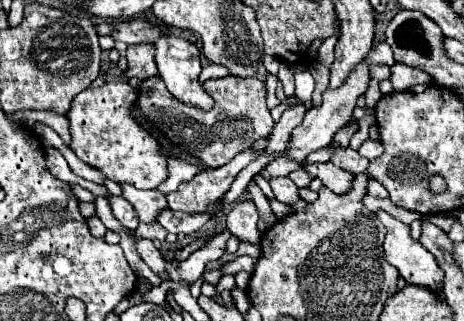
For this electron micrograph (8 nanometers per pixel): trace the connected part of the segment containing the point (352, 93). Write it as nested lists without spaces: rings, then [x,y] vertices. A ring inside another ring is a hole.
[[[383,42],[383,44],[373,46],[373,52],[367,56],[367,60],[363,60],[361,66],[357,66],[357,68],[349,74],[349,78],[345,80],[345,84],[343,84],[341,88],[337,88],[337,90],[325,90],[325,94],[323,94],[323,106],[307,110],[303,122],[291,132],[291,138],[289,138],[287,148],[279,154],[279,158],[275,158],[273,162],[269,162],[269,164],[259,172],[259,176],[263,176],[265,180],[273,180],[273,178],[279,178],[279,176],[289,176],[289,172],[297,170],[297,168],[303,164],[303,160],[305,160],[311,152],[329,146],[331,140],[333,140],[333,136],[349,122],[357,98],[359,98],[361,94],[365,94],[367,82],[369,82],[369,66],[371,66],[371,64],[389,64],[389,66],[393,66],[393,62],[395,62],[395,60],[393,60],[393,52],[391,52],[389,44]]]

